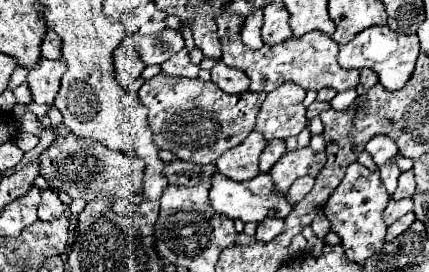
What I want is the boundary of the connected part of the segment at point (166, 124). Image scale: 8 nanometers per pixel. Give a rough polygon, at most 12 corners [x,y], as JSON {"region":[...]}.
{"region":[[144,81],[156,145],[214,163],[254,129],[264,93]]}

